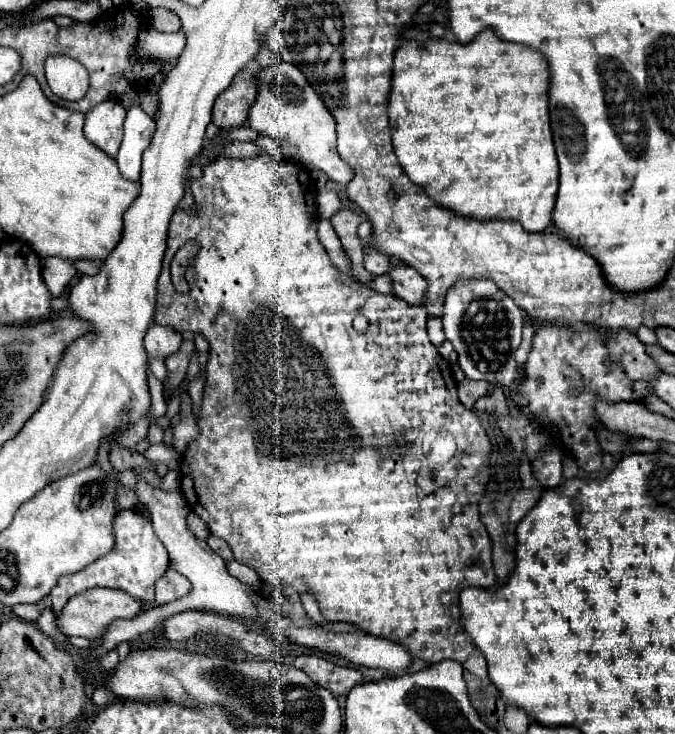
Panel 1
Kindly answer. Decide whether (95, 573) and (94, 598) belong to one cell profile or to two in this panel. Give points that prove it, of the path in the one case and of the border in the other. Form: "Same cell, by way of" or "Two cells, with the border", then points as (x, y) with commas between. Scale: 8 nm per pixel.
Two cells, with the border (58, 614), (69, 602), (69, 599), (92, 588), (104, 587), (123, 590), (134, 598)

